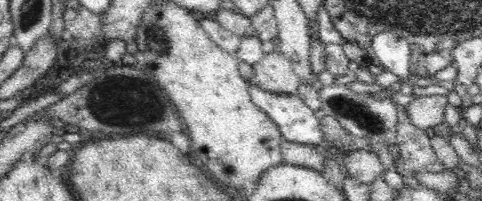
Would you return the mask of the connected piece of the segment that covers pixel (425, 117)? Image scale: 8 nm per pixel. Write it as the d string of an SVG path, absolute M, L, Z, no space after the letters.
M445 95L417 96L408 105L407 112L413 126L425 131L444 122L443 113L447 105L448 97Z

